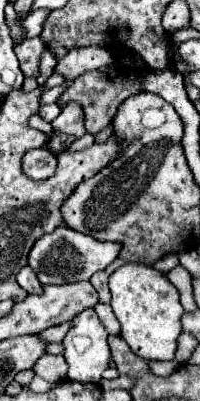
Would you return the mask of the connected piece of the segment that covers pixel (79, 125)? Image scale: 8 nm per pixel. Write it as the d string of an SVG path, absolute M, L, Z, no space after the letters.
M69 104L61 110L61 114L51 124L61 134L73 134L73 138L81 138L85 134L83 126L83 110L77 104Z

